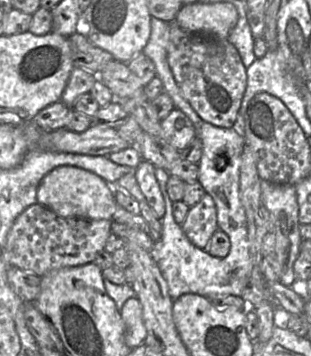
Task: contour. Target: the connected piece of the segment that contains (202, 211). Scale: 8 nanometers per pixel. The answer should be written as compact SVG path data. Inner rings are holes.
M205 193L202 199L189 209L181 227L193 245L200 249L207 249L210 239L219 229L216 206L208 193Z

